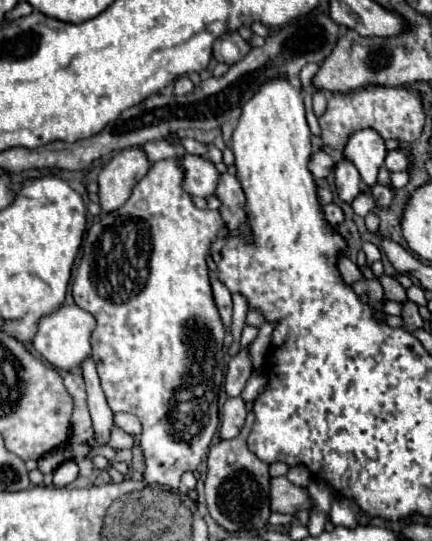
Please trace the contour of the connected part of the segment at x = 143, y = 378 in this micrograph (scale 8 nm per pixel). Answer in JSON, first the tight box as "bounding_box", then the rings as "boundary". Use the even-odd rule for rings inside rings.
{"bounding_box":[73,159,225,491],"boundary":[[[163,159],[153,163],[149,173],[133,187],[133,193],[127,199],[127,203],[117,211],[107,213],[105,217],[101,217],[99,223],[89,227],[83,241],[81,263],[73,283],[75,305],[93,313],[97,319],[91,345],[93,345],[93,361],[97,365],[97,373],[107,403],[113,411],[135,413],[143,425],[141,441],[139,441],[139,449],[143,451],[143,459],[145,459],[143,479],[147,483],[167,485],[173,491],[179,489],[183,473],[195,471],[199,467],[219,427],[217,387],[221,389],[223,363],[225,363],[223,359],[225,329],[219,319],[217,307],[213,303],[213,293],[211,293],[207,263],[205,263],[209,245],[217,237],[217,231],[223,227],[223,221],[219,211],[197,209],[191,203],[191,195],[183,191],[181,179],[183,179],[183,171],[177,165],[177,159]],[[185,323],[197,323],[201,331],[209,331],[209,341],[203,341],[199,337],[197,327],[195,331],[189,333],[191,357],[195,359],[191,369],[189,369],[189,347],[185,347]],[[203,389],[209,389],[209,403],[213,403],[213,407],[209,407],[209,415],[205,415],[205,423],[201,423],[201,431],[197,431],[197,435],[189,435],[189,443],[185,443],[185,439],[177,439],[177,435],[173,435],[173,425],[177,431],[181,431],[181,425],[189,425],[189,415],[203,413],[203,405],[199,403]]]}

